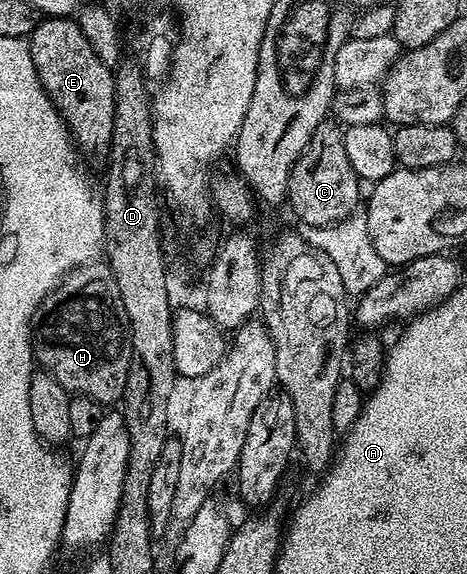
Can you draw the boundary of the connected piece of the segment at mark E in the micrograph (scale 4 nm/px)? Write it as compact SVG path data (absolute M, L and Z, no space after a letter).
M47 16L42 22L39 20L28 40L36 75L66 122L77 148L90 157L109 158L116 107L115 70L97 58L79 22L69 16Z

